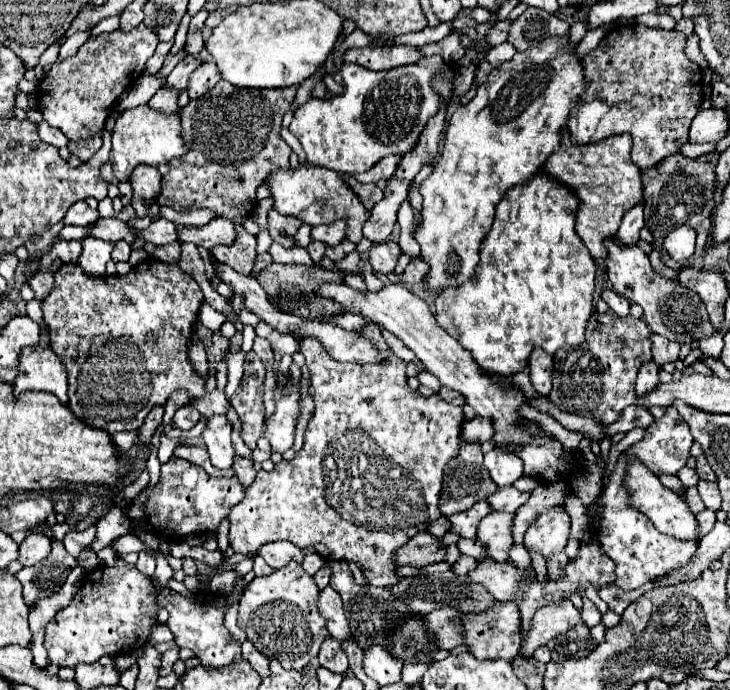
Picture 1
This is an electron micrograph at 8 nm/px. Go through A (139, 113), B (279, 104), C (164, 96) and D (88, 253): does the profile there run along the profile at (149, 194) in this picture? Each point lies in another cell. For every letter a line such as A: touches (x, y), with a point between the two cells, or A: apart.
A: touches (140, 165)
B: touches (161, 184)
C: apart
D: apart

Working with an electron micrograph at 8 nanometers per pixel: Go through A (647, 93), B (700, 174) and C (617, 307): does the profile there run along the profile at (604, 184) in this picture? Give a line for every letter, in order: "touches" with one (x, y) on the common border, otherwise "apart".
A: touches (605, 138)
B: touches (642, 186)
C: apart

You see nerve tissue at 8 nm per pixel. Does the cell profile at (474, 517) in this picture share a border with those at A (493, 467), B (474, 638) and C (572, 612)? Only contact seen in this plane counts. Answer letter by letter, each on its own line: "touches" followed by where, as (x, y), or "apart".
A: apart
B: apart
C: apart

